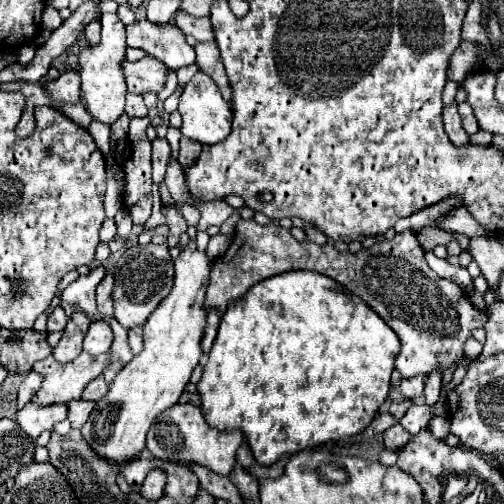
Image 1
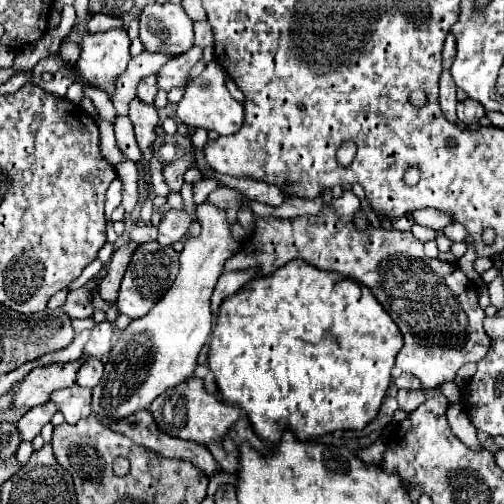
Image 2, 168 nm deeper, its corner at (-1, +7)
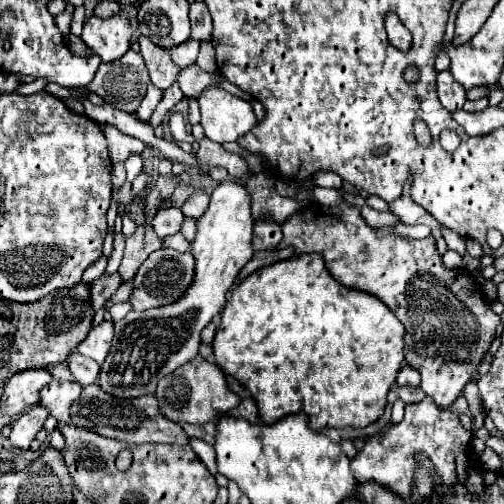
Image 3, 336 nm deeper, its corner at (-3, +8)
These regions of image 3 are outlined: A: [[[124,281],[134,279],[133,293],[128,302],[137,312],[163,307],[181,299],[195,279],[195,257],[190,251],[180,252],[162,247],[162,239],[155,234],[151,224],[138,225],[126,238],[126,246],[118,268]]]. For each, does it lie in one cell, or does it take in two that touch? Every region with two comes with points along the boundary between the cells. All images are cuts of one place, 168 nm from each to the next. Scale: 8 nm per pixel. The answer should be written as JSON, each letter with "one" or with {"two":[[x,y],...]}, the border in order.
{"A":{"two":[[161,248],[153,251],[140,264],[133,276],[134,278]]}}

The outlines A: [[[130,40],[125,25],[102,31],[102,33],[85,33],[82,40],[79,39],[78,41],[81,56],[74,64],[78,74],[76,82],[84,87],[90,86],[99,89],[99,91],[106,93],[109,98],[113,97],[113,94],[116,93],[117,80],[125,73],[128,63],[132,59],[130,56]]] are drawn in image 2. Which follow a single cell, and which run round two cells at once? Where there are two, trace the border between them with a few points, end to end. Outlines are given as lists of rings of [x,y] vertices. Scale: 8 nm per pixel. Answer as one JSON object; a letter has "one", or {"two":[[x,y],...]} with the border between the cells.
{"A":"one"}

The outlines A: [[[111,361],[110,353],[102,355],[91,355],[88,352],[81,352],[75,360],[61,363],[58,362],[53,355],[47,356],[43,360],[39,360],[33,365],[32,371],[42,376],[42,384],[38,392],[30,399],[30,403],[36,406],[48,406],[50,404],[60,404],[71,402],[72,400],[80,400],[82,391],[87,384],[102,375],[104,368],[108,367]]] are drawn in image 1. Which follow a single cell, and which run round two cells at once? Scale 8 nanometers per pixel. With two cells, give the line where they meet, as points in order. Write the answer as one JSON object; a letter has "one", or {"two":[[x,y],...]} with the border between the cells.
{"A":"one"}

